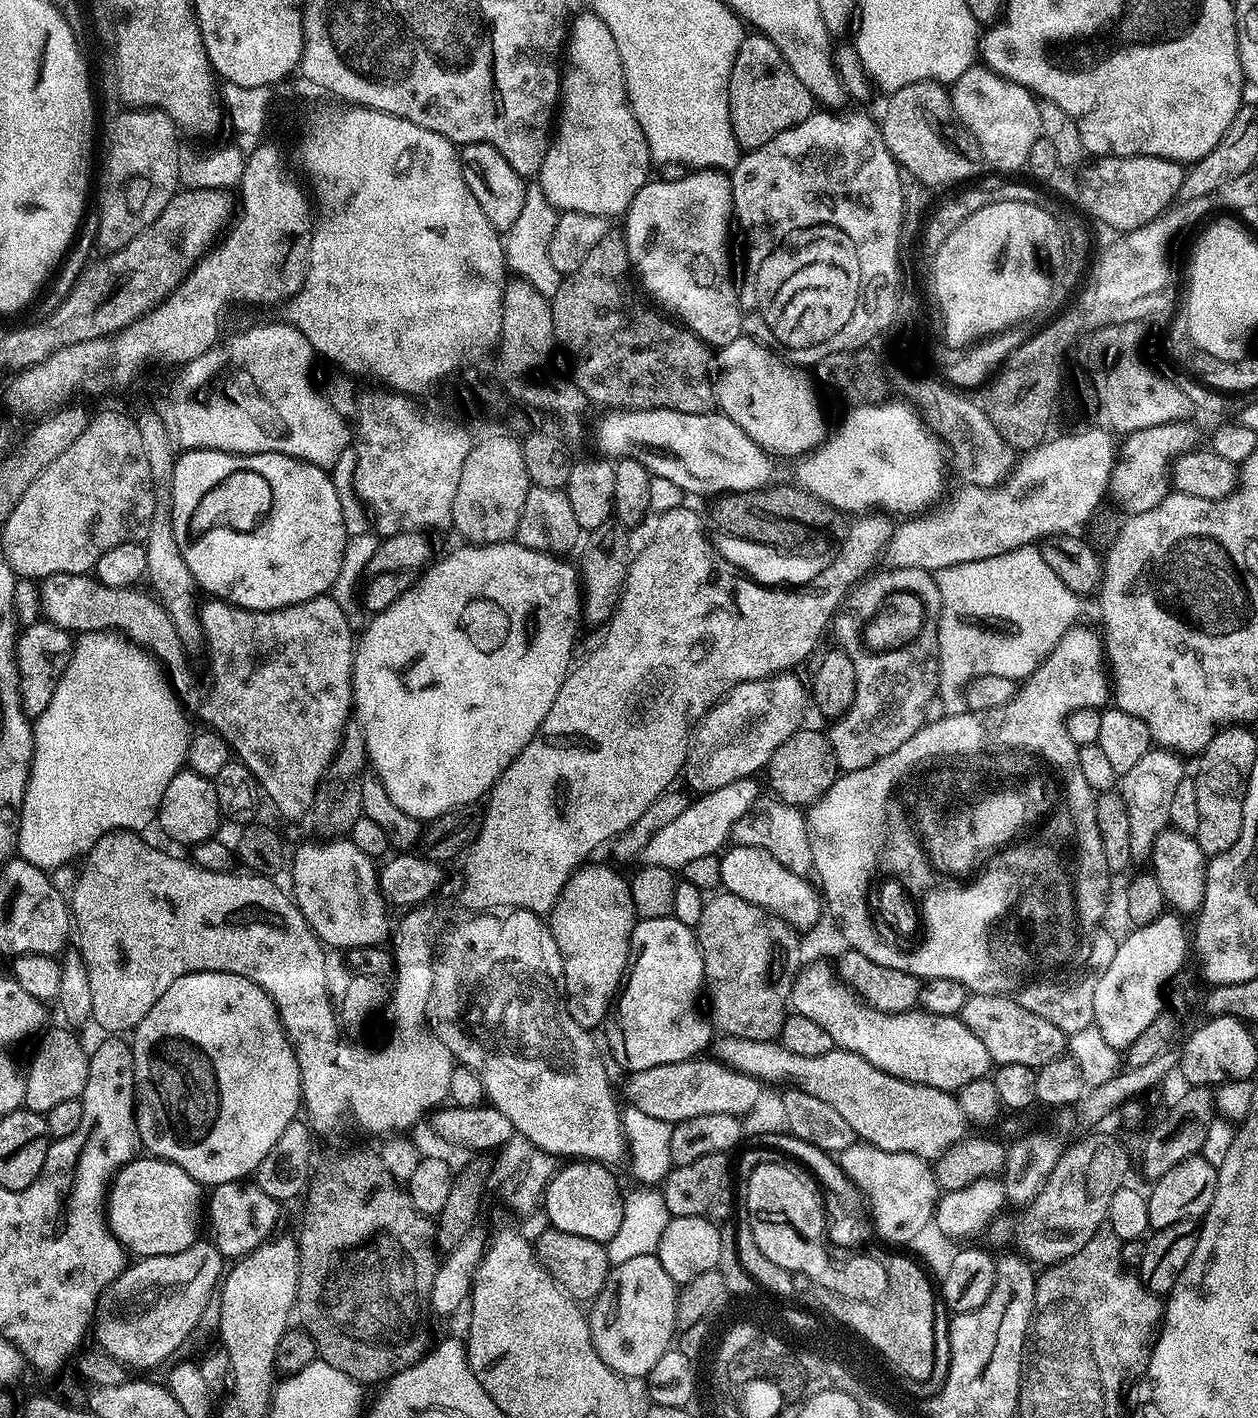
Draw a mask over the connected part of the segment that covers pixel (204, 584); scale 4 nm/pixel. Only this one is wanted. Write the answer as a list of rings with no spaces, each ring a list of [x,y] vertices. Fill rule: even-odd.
[[[209,448],[184,450],[176,457],[176,465],[172,471],[172,525],[174,538],[178,538],[178,546],[182,558],[186,558],[186,566],[190,566],[190,574],[194,574],[197,589],[201,593],[209,592],[209,597],[224,600],[239,608],[248,608],[252,612],[269,612],[286,606],[294,606],[298,602],[306,602],[315,596],[331,593],[332,583],[340,576],[340,567],[344,564],[344,551],[348,548],[348,528],[344,525],[344,504],[340,501],[340,492],[329,473],[316,464],[299,460],[286,454],[250,454],[242,456],[235,452],[220,452]],[[260,496],[269,496],[268,513],[260,524]]]

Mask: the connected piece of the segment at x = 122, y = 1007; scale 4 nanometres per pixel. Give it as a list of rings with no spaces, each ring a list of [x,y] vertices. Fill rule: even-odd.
[[[108,832],[89,850],[83,857],[82,865],[84,869],[80,872],[80,881],[76,884],[72,896],[70,892],[70,911],[72,913],[72,923],[74,925],[74,940],[77,940],[78,951],[84,960],[86,974],[90,974],[90,990],[92,991],[92,1020],[103,1031],[108,1034],[128,1034],[150,1014],[150,1006],[166,994],[166,989],[170,987],[170,982],[182,978],[191,972],[229,972],[230,974],[242,974],[250,978],[250,982],[257,984],[259,988],[268,993],[268,997],[276,1004],[276,1011],[280,1014],[280,1022],[284,1025],[284,1031],[288,1041],[292,1044],[292,1049],[296,1051],[296,1061],[300,1071],[300,1095],[302,1097],[303,1107],[307,1110],[323,1110],[330,1114],[341,1112],[345,1108],[346,1102],[354,1099],[354,1082],[350,1074],[350,1065],[352,1060],[348,1060],[348,1051],[332,1052],[332,1038],[334,1029],[328,1025],[328,1004],[330,997],[327,988],[322,984],[322,945],[312,933],[312,928],[306,922],[306,918],[301,914],[296,901],[292,899],[287,891],[284,892],[275,883],[275,879],[258,876],[255,874],[243,874],[244,876],[235,876],[232,870],[223,872],[211,872],[202,869],[191,859],[179,860],[176,856],[171,856],[168,852],[159,852],[156,848],[151,848],[141,837],[134,832]],[[300,988],[312,988],[308,996],[300,996]],[[316,1044],[324,1044],[324,1052],[316,1052]]]

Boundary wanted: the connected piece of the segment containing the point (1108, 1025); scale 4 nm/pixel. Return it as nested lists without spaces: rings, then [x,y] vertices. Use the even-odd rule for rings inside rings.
[[[1165,910],[1158,918],[1154,918],[1149,924],[1141,924],[1133,927],[1132,933],[1128,937],[1121,939],[1117,946],[1117,953],[1111,959],[1110,966],[1107,967],[1102,978],[1098,978],[1098,986],[1095,987],[1094,995],[1094,1023],[1098,1030],[1102,1030],[1102,1038],[1110,1042],[1118,1050],[1130,1047],[1134,1038],[1158,1018],[1160,1012],[1165,1011],[1166,996],[1164,1000],[1164,987],[1171,985],[1175,981],[1180,968],[1184,964],[1184,959],[1188,956],[1188,946],[1190,950],[1190,932],[1184,929],[1181,917],[1175,911]]]

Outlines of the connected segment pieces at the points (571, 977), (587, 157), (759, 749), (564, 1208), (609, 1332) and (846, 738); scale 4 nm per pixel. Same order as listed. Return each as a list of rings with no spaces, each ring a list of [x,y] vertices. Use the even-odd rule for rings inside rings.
[[[595,862],[579,868],[550,913],[552,937],[564,959],[564,999],[574,1022],[589,1030],[599,1029],[612,1010],[638,919],[629,881],[612,868]]]
[[[584,10],[579,13],[577,20],[573,19],[570,24],[570,31],[566,36],[566,63],[562,68],[562,79],[560,82],[560,102],[558,105],[558,123],[554,128],[554,135],[548,145],[548,153],[542,162],[538,173],[538,183],[544,193],[548,195],[548,203],[553,204],[560,212],[581,212],[582,214],[598,214],[609,218],[619,217],[626,208],[626,192],[624,196],[624,160],[652,160],[652,155],[648,149],[646,138],[642,134],[642,126],[634,118],[632,108],[628,105],[628,91],[624,81],[624,71],[622,70],[622,57],[618,55],[618,42],[614,42],[614,34],[610,34],[610,26],[602,22],[602,18],[597,16],[595,11]]]
[[[796,674],[768,676],[765,680],[734,686],[695,725],[682,780],[696,794],[705,794],[730,786],[735,780],[755,777],[759,768],[767,769],[774,750],[800,731],[807,708],[810,708],[810,692]]]
[[[568,1162],[559,1169],[548,1182],[542,1197],[542,1212],[548,1215],[548,1220],[553,1229],[566,1234],[578,1234],[578,1238],[590,1238],[606,1242],[618,1234],[618,1226],[622,1223],[624,1213],[624,1196],[620,1192],[620,1184],[612,1177],[611,1167],[595,1162]]]
[[[655,1254],[630,1258],[630,1262],[615,1265],[609,1273],[608,1285],[590,1304],[592,1344],[598,1350],[602,1362],[606,1362],[606,1366],[610,1366],[610,1370],[614,1370],[621,1378],[647,1377],[648,1372],[654,1370],[654,1362],[658,1362],[658,1358],[662,1358],[662,1354],[666,1354],[673,1347],[672,1335],[678,1332],[677,1301],[678,1286],[670,1278],[670,1274],[662,1270],[662,1262],[658,1262]]]
[[[891,566],[885,567],[885,572],[873,571],[867,575],[851,592],[844,598],[831,625],[831,631],[836,631],[835,643],[844,649],[856,667],[856,693],[851,708],[842,716],[835,717],[832,729],[827,729],[826,735],[832,744],[836,755],[836,766],[841,773],[853,772],[869,768],[874,762],[886,758],[886,754],[894,754],[902,742],[906,742],[913,734],[923,728],[926,723],[924,715],[928,712],[932,700],[937,699],[940,686],[940,661],[938,653],[938,622],[942,610],[942,598],[938,594],[935,575],[926,570],[898,569]],[[908,591],[915,594],[924,603],[924,628],[916,640],[906,648],[906,652],[912,655],[912,668],[904,661],[903,651],[873,651],[864,642],[864,629],[874,618],[884,599],[892,592]]]

